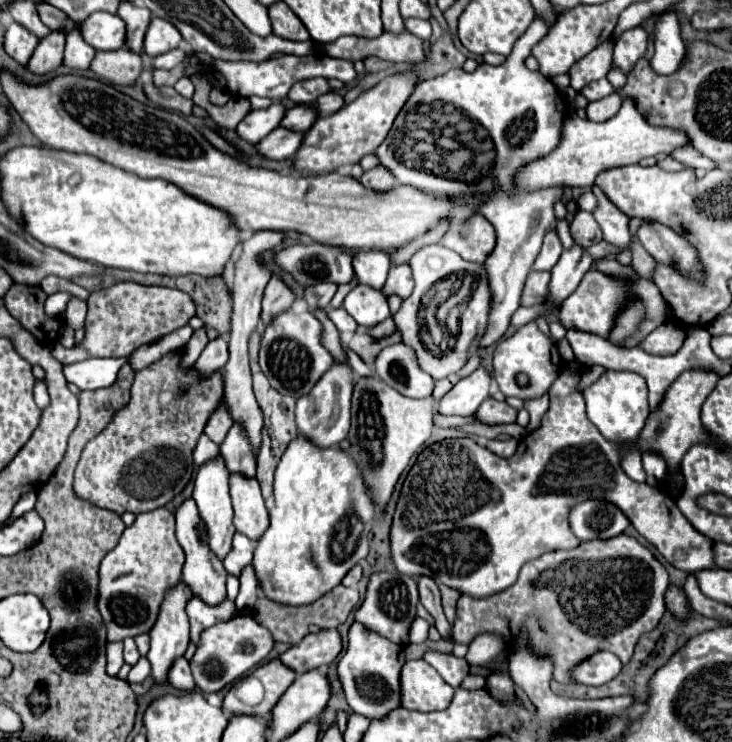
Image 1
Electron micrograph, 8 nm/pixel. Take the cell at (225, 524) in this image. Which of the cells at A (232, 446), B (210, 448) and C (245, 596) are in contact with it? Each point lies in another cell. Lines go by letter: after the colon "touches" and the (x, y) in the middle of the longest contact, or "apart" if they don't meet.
A: touches (224, 464)
B: touches (207, 461)
C: apart

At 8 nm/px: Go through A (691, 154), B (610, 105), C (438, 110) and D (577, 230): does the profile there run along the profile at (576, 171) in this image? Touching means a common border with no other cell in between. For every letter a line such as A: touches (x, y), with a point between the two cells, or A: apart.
A: touches (678, 148)
B: touches (609, 118)
C: touches (538, 159)
D: apart

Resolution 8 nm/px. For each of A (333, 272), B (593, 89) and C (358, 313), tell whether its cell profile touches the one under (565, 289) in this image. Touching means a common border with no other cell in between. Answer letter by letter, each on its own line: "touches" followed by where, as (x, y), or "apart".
A: apart
B: apart
C: apart

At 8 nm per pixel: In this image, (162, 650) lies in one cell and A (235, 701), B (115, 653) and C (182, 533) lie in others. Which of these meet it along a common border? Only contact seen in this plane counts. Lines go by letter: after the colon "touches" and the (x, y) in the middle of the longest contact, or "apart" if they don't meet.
A: apart
B: apart
C: touches (186, 587)

